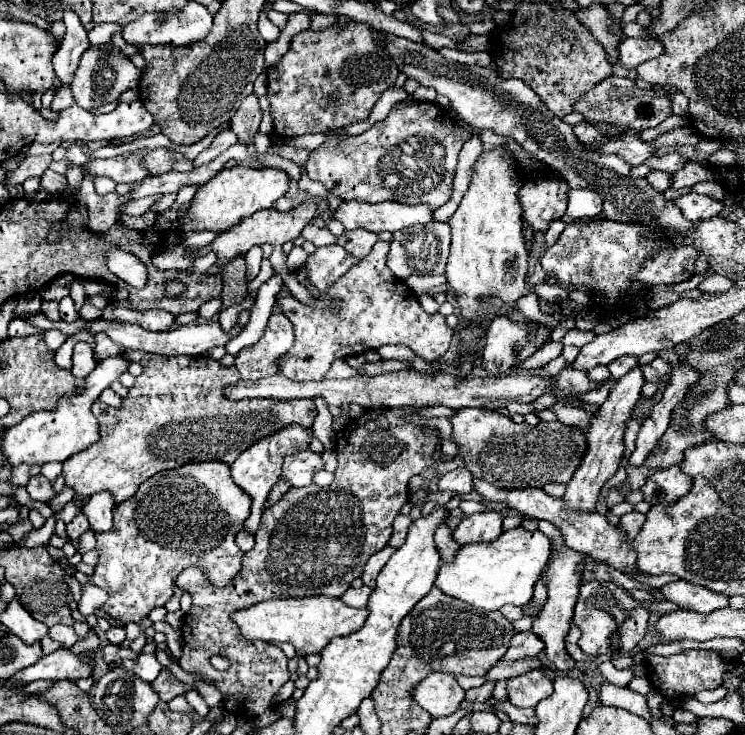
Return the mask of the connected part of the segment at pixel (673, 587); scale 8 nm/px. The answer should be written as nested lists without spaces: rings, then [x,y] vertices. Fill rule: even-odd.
[[[674,581],[660,587],[666,601],[672,601],[680,609],[694,609],[698,613],[712,613],[716,609],[728,607],[728,597],[714,593],[706,587],[692,585],[688,581]]]

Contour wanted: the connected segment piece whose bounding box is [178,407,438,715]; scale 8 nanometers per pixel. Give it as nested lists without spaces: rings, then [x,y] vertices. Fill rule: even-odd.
[[[366,409],[358,419],[352,419],[342,431],[336,433],[338,469],[332,485],[308,485],[302,489],[290,489],[276,505],[268,507],[262,513],[262,523],[256,533],[256,545],[244,555],[242,577],[238,577],[234,585],[228,585],[226,589],[214,589],[200,569],[186,569],[178,577],[178,587],[190,591],[192,595],[192,609],[186,613],[182,625],[184,645],[180,667],[188,673],[212,679],[216,689],[222,693],[222,705],[226,711],[234,715],[250,715],[248,711],[266,711],[278,705],[272,701],[276,699],[280,687],[290,679],[288,657],[282,653],[282,649],[266,641],[246,641],[238,633],[238,627],[230,621],[230,613],[276,597],[340,597],[350,587],[350,583],[362,575],[368,557],[388,543],[392,535],[392,521],[408,503],[408,481],[410,477],[434,465],[434,451],[438,443],[438,431],[424,431],[422,427],[406,423],[402,419],[404,413],[412,413],[412,409]],[[214,655],[222,655],[224,659],[228,659],[230,667],[226,671],[214,669],[208,661]]]

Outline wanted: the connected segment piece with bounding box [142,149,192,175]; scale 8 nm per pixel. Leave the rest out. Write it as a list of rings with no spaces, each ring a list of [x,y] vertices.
[[[154,149],[148,153],[148,161],[142,161],[142,165],[148,169],[148,175],[160,175],[170,169],[174,171],[190,171],[192,161],[174,161],[166,149]]]

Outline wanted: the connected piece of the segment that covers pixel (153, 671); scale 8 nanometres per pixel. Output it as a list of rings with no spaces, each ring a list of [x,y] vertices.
[[[140,653],[140,655],[138,655],[136,659],[132,659],[132,661],[120,661],[120,663],[110,665],[110,671],[114,671],[114,669],[126,669],[126,671],[138,675],[142,681],[152,683],[152,681],[158,677],[158,673],[162,671],[162,665],[156,661],[154,655]]]

